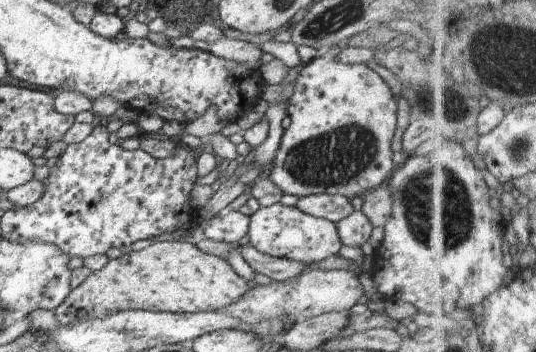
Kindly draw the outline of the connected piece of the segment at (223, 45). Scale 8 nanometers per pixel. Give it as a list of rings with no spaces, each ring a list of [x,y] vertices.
[[[220,37],[210,44],[209,52],[217,57],[239,62],[245,67],[255,67],[259,69],[263,64],[261,57],[263,51],[257,43],[251,43],[243,39],[233,39],[231,37]]]

